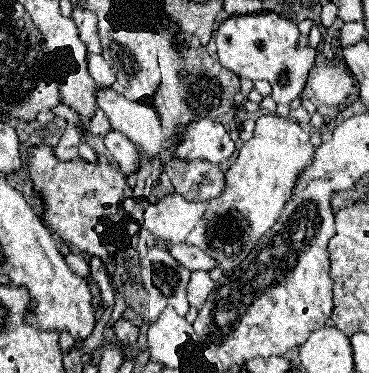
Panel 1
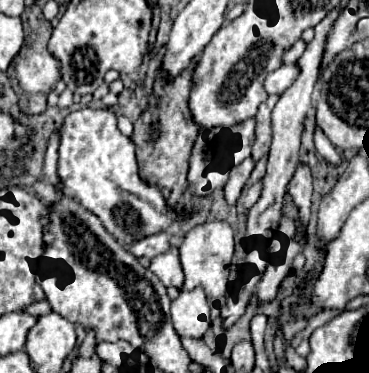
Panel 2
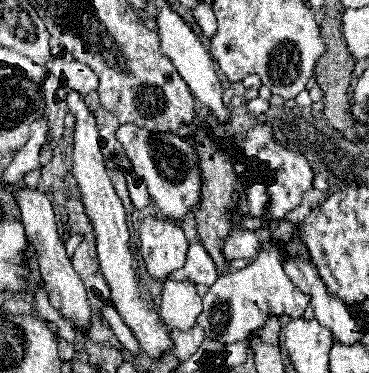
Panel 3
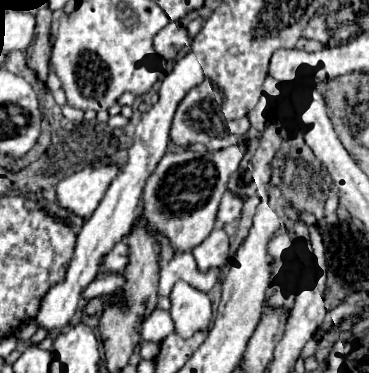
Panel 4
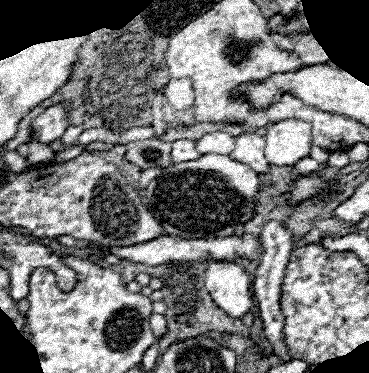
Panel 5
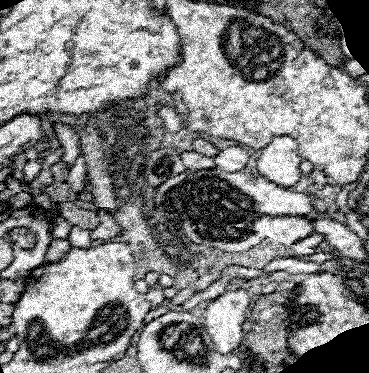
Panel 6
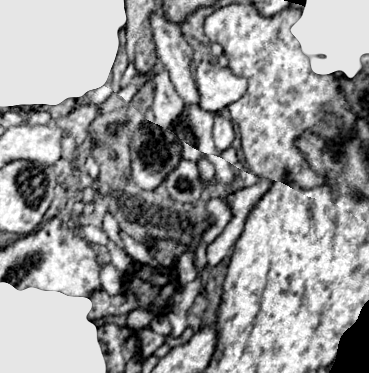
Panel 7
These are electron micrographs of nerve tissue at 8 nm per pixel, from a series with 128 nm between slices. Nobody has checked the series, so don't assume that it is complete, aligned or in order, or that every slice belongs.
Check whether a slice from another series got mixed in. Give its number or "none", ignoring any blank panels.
none

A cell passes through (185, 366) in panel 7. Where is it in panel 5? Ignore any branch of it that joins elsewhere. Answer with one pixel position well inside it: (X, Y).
(49, 126)

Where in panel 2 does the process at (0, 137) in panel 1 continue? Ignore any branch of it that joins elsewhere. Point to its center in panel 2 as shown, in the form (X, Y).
(358, 182)

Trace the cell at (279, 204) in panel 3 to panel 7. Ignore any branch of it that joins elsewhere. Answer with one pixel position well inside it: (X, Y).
(41, 144)

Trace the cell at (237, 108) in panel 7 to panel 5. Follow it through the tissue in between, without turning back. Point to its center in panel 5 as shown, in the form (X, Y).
(220, 50)

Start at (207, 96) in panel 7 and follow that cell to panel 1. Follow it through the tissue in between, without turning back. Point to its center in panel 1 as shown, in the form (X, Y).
(171, 341)

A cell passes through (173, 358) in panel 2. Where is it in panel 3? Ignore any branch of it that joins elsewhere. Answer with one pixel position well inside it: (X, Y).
(240, 301)

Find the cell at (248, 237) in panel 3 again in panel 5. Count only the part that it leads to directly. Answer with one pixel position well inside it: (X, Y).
(277, 243)

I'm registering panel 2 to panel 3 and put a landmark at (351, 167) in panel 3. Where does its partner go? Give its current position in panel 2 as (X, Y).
(17, 167)

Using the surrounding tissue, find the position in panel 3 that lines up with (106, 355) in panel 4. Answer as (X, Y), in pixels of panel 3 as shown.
(268, 344)

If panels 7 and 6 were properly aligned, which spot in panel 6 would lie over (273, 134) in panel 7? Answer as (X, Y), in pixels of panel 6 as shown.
(237, 108)

